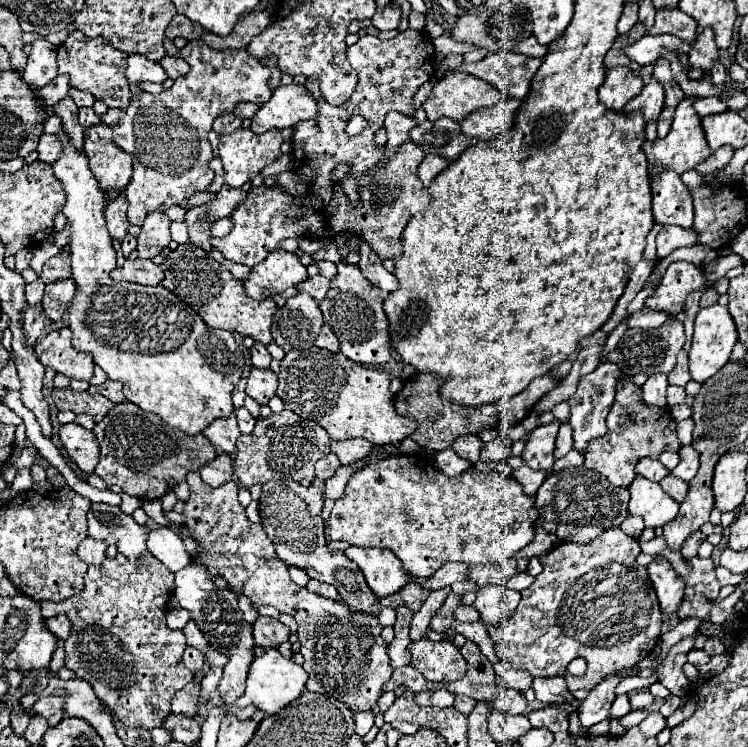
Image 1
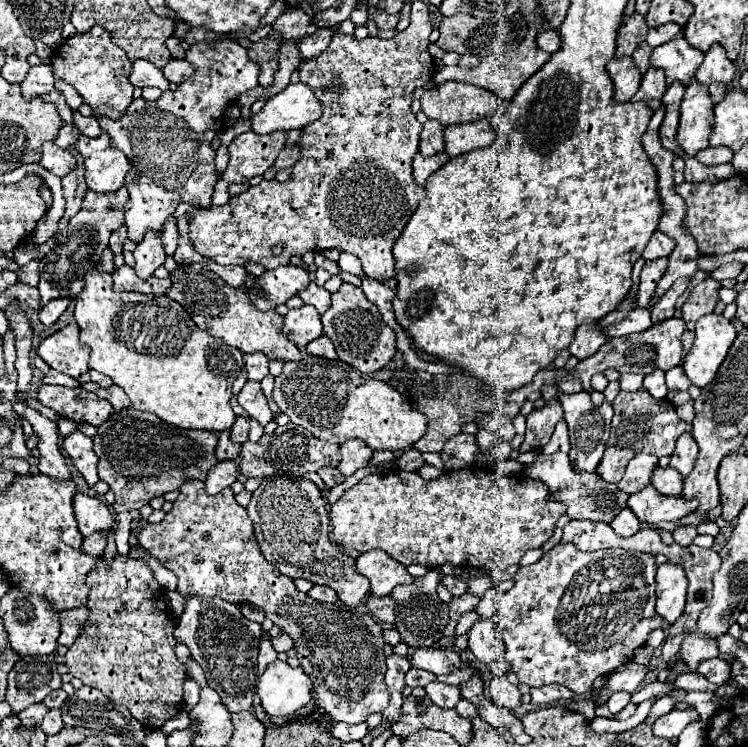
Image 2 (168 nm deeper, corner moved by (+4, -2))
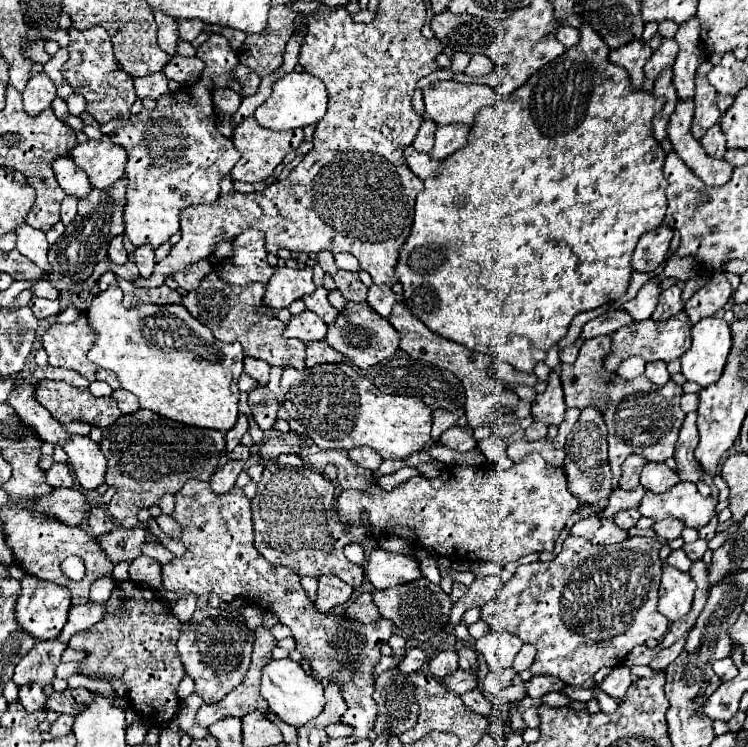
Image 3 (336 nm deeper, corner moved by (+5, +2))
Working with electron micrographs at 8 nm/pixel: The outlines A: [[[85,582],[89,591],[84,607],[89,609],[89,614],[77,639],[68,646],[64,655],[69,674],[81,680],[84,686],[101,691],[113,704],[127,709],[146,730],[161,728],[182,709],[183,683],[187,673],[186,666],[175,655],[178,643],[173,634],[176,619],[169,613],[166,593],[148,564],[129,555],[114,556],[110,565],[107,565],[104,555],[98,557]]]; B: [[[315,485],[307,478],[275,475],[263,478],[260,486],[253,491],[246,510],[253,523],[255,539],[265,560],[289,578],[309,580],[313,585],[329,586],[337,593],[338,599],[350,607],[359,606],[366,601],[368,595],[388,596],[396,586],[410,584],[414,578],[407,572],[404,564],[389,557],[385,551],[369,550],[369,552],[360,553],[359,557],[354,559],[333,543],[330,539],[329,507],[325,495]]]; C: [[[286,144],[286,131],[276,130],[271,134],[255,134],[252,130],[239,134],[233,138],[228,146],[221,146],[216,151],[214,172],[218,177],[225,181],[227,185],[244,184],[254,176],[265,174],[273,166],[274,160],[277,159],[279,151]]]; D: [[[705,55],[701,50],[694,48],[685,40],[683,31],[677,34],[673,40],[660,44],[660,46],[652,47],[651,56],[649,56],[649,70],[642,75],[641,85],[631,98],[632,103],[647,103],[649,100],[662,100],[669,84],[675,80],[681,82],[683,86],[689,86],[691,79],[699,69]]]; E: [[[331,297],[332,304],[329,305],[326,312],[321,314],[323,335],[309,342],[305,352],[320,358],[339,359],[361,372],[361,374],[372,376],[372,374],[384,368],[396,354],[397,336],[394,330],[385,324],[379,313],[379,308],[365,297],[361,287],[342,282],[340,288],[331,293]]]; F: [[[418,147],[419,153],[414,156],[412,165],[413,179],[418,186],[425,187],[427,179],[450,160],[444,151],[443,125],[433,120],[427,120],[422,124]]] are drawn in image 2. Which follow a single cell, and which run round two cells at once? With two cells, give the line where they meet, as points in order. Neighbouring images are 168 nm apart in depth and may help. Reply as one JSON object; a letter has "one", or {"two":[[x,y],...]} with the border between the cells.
{"A":"one","B":{"two":[[355,559],[353,567],[368,580],[370,594]]},"C":{"two":[[226,146],[227,165],[220,177]]},"D":{"two":[[650,67],[657,68],[663,72],[667,85]]},"E":{"two":[[323,333],[332,342],[338,358]]},"F":{"two":[[444,151],[432,155],[419,153]]}}

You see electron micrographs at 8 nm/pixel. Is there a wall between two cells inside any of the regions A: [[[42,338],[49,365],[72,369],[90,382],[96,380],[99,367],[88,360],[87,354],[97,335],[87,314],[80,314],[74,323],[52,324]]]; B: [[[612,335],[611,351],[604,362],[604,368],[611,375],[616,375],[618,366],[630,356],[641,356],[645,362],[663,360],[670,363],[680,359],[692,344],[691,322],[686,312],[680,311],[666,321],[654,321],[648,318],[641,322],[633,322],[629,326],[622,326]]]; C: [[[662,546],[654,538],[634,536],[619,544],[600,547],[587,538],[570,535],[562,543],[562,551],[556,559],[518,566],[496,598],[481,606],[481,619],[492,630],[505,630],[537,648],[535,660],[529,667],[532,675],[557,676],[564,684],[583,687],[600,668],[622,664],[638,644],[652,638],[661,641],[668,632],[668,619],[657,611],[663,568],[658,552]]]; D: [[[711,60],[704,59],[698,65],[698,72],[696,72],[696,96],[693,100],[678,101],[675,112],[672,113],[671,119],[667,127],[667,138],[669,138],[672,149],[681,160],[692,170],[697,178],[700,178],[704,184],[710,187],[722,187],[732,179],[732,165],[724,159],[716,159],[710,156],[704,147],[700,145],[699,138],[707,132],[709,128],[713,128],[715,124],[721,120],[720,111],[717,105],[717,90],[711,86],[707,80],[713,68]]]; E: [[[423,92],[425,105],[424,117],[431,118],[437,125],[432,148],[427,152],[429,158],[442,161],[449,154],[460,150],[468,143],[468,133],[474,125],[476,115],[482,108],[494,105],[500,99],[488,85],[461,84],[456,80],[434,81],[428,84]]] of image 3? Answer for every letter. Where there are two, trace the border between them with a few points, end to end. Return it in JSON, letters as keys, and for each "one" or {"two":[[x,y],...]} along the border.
{"A":"one","B":"one","C":"one","D":{"two":[[693,100],[694,110],[690,128],[698,139]]},"E":{"two":[[470,125],[452,122],[437,126]]}}

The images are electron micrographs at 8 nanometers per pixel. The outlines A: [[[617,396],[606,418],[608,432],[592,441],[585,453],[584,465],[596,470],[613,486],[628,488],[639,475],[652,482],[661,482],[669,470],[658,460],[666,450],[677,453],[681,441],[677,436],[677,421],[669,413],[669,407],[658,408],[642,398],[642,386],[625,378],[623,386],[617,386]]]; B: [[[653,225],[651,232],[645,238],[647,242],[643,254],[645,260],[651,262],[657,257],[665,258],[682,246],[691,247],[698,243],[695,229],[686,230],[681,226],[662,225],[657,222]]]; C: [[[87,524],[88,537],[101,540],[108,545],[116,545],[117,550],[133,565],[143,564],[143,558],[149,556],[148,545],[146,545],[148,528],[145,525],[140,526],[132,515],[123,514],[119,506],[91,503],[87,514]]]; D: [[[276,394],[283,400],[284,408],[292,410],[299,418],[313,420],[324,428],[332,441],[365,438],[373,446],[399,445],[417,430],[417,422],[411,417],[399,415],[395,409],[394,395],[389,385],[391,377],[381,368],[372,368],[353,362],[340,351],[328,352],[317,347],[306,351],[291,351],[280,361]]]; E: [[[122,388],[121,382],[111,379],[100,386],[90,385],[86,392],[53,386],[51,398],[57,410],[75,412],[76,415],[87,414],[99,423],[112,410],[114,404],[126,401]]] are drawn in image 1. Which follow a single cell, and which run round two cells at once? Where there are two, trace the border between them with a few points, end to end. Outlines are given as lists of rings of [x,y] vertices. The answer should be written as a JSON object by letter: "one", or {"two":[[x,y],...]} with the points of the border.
{"A":{"two":[[657,459],[642,457],[634,465],[636,474]]},"B":{"two":[[664,225],[655,236],[655,250],[658,256]]},"C":"one","D":"one","E":{"two":[[88,392],[101,393],[114,403]]}}

